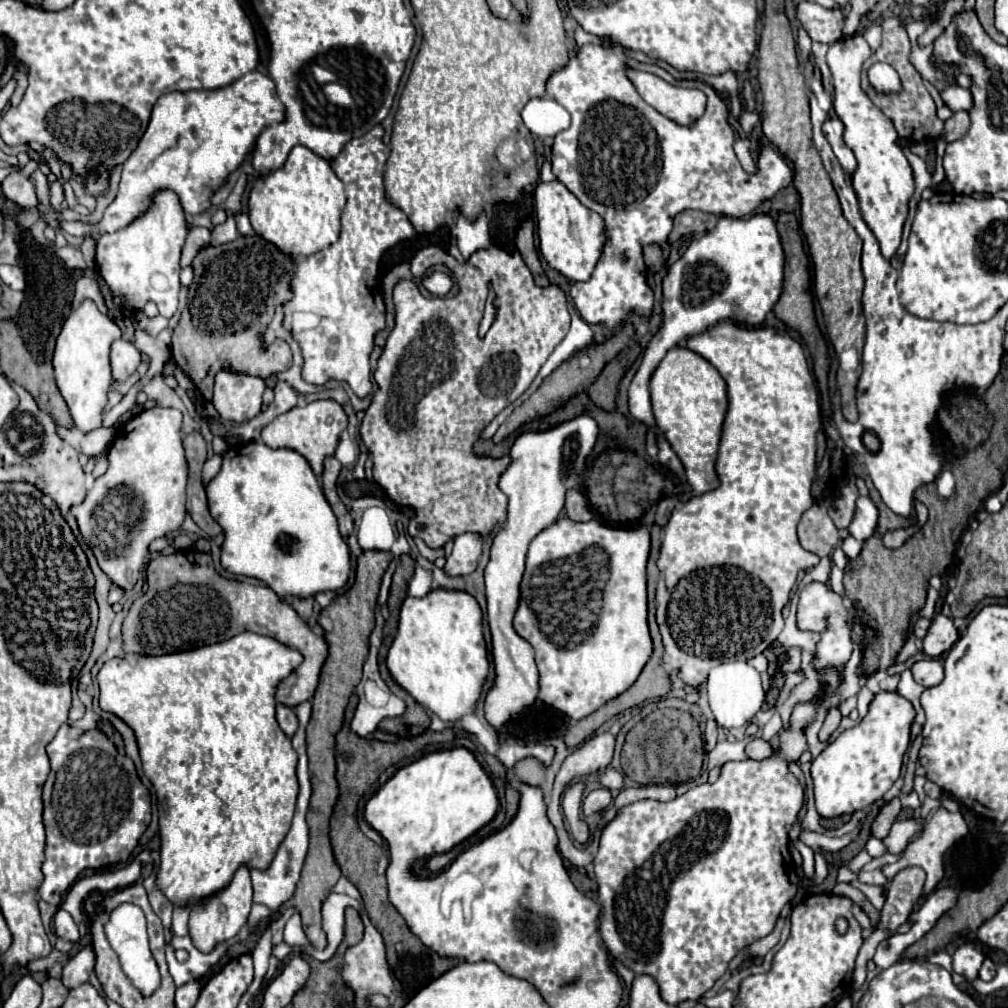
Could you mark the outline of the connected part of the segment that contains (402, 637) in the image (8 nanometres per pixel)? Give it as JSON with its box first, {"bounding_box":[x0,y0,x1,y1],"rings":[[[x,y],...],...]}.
{"bounding_box":[387,588,489,722],"rings":[[[435,588],[423,598],[407,596],[401,606],[397,636],[387,654],[387,668],[399,686],[403,686],[421,706],[431,708],[441,720],[455,722],[465,712],[471,712],[477,704],[481,686],[489,670],[481,620],[481,608],[477,600],[463,590]]]}

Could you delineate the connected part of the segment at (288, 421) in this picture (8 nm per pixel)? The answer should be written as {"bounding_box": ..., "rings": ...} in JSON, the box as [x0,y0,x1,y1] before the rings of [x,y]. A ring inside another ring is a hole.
{"bounding_box":[261,400,347,476],"rings":[[[315,400],[305,406],[295,406],[285,414],[279,414],[273,422],[269,422],[263,432],[261,440],[269,448],[291,448],[305,456],[305,460],[311,464],[313,472],[319,476],[323,472],[323,460],[325,456],[333,456],[339,434],[347,428],[347,414],[341,404],[335,400]]]}

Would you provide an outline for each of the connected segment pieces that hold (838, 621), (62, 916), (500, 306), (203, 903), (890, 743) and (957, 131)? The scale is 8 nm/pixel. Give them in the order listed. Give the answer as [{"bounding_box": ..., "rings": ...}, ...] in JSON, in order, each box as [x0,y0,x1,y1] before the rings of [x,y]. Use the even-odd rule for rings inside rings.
[{"bounding_box":[797,582,853,682],"rings":[[[811,582],[801,590],[799,596],[799,610],[797,610],[797,620],[799,620],[799,628],[803,630],[815,630],[815,632],[823,632],[821,642],[817,644],[817,658],[815,658],[815,666],[817,668],[831,668],[827,672],[827,680],[829,682],[837,682],[837,668],[845,664],[845,660],[851,654],[853,642],[851,642],[851,626],[845,622],[849,614],[849,608],[843,604],[843,598],[837,596],[827,584],[821,582]]]},{"bounding_box":[53,910,79,942],"rings":[[[57,910],[55,918],[53,918],[53,926],[55,926],[55,934],[57,938],[65,940],[65,942],[77,942],[79,940],[79,930],[77,930],[77,924],[73,922],[71,914],[65,912],[65,910]]]},{"bounding_box":[359,242,569,548],"rings":[[[491,242],[491,246],[475,250],[463,264],[459,264],[445,250],[425,246],[411,260],[411,272],[413,276],[423,276],[423,272],[433,264],[445,264],[451,268],[459,280],[461,290],[453,298],[431,294],[425,296],[415,282],[397,282],[393,292],[395,328],[391,330],[377,360],[373,376],[379,390],[373,394],[359,430],[361,440],[373,458],[375,482],[383,486],[397,504],[411,506],[414,510],[408,525],[409,535],[423,538],[429,548],[439,548],[463,532],[487,534],[497,522],[505,520],[507,496],[499,492],[497,478],[499,472],[507,468],[509,456],[477,456],[473,452],[473,442],[487,426],[485,418],[499,414],[511,402],[511,398],[517,400],[535,380],[543,360],[547,360],[551,354],[551,348],[555,348],[555,344],[559,344],[559,340],[563,340],[567,334],[569,312],[565,292],[557,284],[549,284],[545,288],[535,286],[533,276],[517,250],[507,252]],[[489,286],[493,286],[497,294],[497,316],[485,338],[479,338],[477,332]]]},{"bounding_box":[189,866,253,952],"rings":[[[241,866],[233,874],[231,882],[225,888],[221,888],[219,892],[215,892],[207,898],[197,900],[191,906],[191,918],[189,918],[189,934],[193,938],[193,944],[199,950],[209,952],[217,942],[235,936],[239,932],[239,928],[247,922],[247,916],[249,916],[249,910],[251,910],[251,894],[253,894],[253,890],[251,890],[249,868]]]},{"bounding_box":[811,690,915,818],"rings":[[[881,690],[869,704],[867,716],[853,728],[841,732],[837,740],[811,762],[817,812],[825,818],[851,814],[877,802],[899,778],[903,754],[909,744],[909,728],[915,710],[909,700],[897,692]]]},{"bounding_box":[939,112,969,142],"rings":[[[955,112],[953,118],[949,118],[945,122],[945,136],[939,136],[939,140],[945,140],[945,142],[953,142],[953,140],[959,140],[967,134],[969,130],[969,116],[967,112]]]}]

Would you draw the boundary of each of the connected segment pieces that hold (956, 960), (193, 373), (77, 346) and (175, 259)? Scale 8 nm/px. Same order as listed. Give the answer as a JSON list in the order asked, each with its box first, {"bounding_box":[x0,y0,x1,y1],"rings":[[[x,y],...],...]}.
[{"bounding_box":[953,944,983,982],"rings":[[[963,944],[953,954],[953,970],[964,976],[967,981],[972,982],[977,978],[977,972],[983,964],[983,952],[975,948],[973,944]]]},{"bounding_box":[175,234,293,400],"rings":[[[255,234],[239,236],[227,244],[207,246],[193,258],[191,266],[195,274],[193,284],[189,286],[191,318],[203,334],[215,340],[215,344],[203,348],[205,352],[199,354],[197,360],[175,360],[175,364],[193,378],[203,398],[211,400],[213,376],[223,366],[261,378],[291,368],[293,358],[289,344],[275,340],[269,348],[263,348],[263,334],[275,314],[275,308],[293,298],[293,258]]]},{"bounding_box":[53,300,121,432],"rings":[[[83,300],[81,306],[69,314],[57,336],[53,354],[55,380],[71,410],[75,428],[81,432],[89,432],[101,426],[101,412],[107,404],[107,390],[111,388],[109,348],[121,336],[121,328],[109,316],[101,314],[93,300]]]},{"bounding_box":[97,190,187,318],"rings":[[[157,190],[153,204],[141,216],[137,216],[125,228],[103,234],[97,240],[97,270],[111,286],[113,292],[121,292],[129,298],[133,308],[143,308],[147,300],[157,302],[159,314],[171,318],[177,310],[179,294],[179,256],[187,236],[187,222],[183,206],[173,190]]]}]

